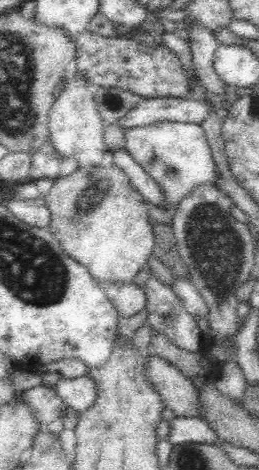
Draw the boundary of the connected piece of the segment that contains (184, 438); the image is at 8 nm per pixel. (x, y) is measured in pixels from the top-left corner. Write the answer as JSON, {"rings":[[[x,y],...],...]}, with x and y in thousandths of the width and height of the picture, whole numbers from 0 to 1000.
{"rings":[[[683,887],[656,898],[637,934],[668,949],[699,945],[830,945],[846,930],[784,889]]]}

